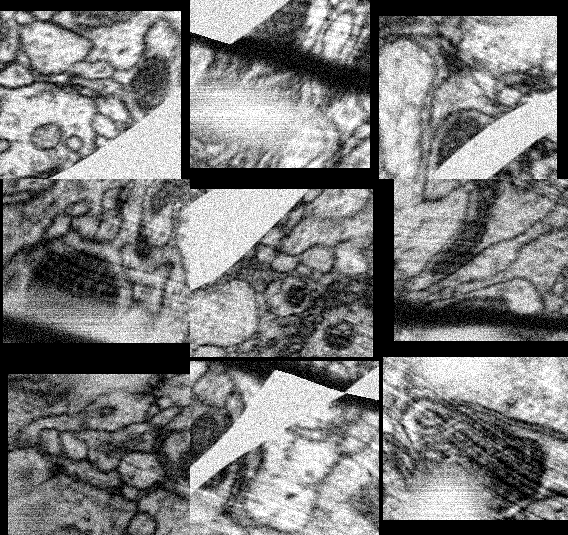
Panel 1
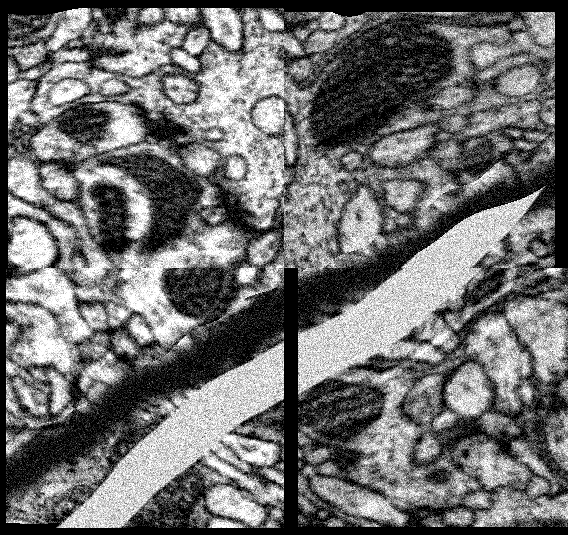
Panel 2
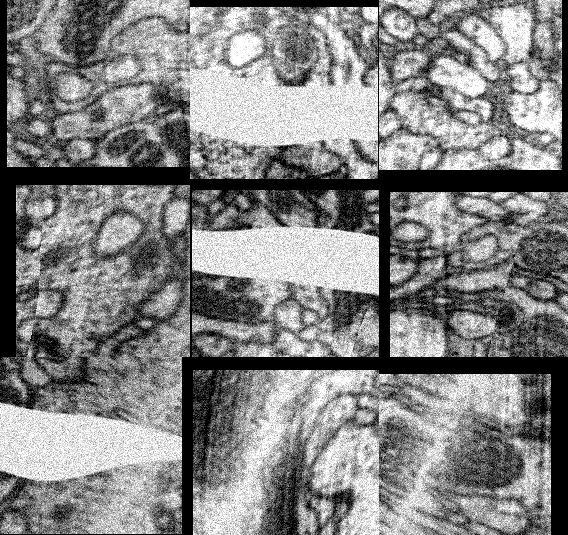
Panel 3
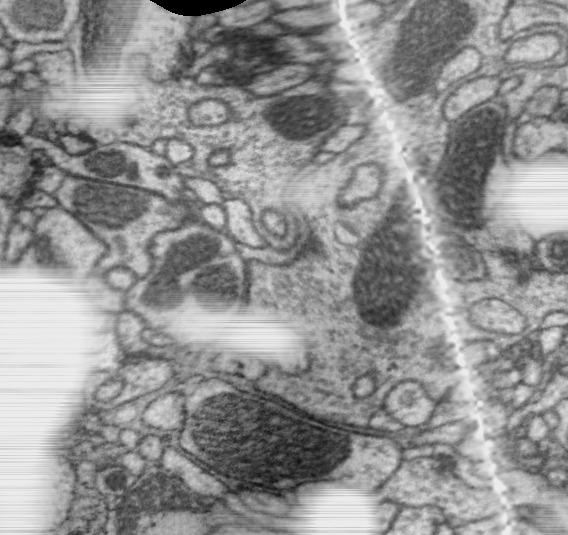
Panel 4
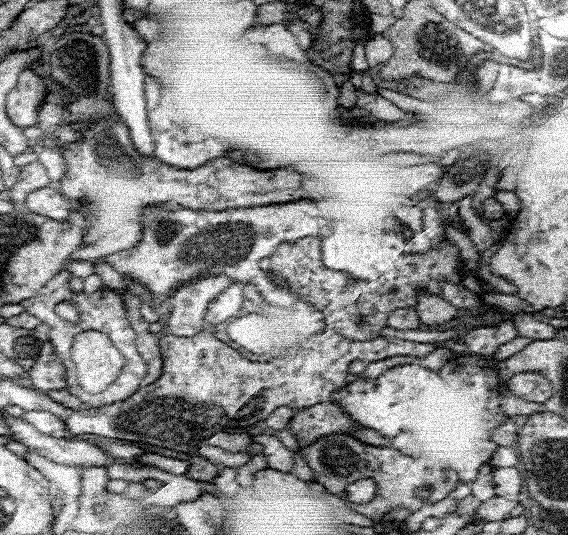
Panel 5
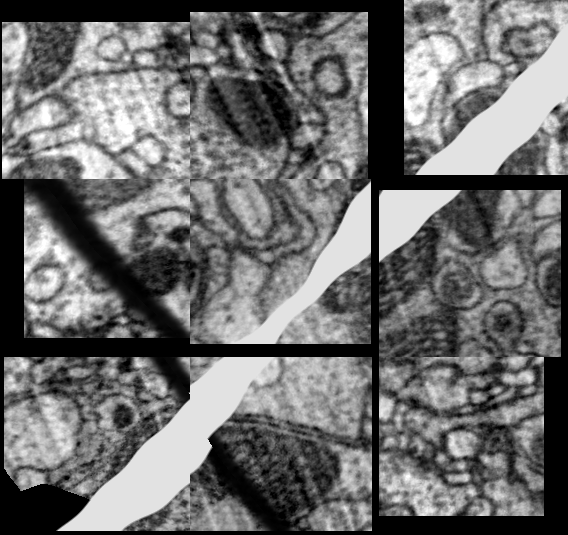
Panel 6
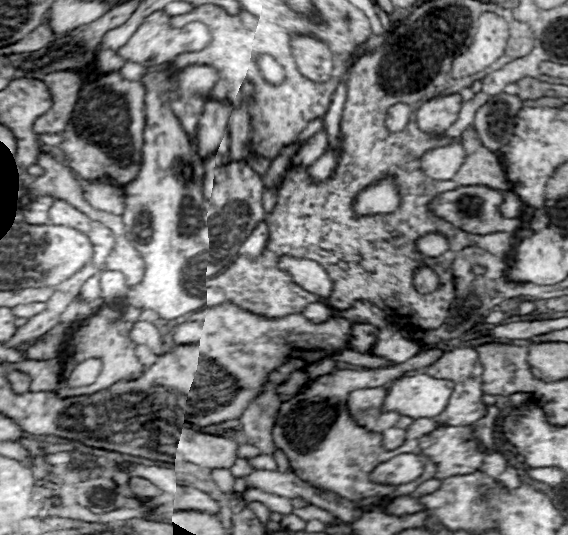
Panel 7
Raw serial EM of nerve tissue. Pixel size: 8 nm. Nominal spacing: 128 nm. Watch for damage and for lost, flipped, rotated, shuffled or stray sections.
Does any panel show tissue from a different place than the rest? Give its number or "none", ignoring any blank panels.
none

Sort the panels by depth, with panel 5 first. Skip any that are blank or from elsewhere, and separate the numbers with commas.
5, 7, 2, 3, 4, 6, 1

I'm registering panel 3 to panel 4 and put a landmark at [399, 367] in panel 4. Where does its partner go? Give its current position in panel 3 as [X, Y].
[215, 171]

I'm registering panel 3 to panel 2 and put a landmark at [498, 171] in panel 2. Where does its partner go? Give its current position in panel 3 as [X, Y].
[289, 495]

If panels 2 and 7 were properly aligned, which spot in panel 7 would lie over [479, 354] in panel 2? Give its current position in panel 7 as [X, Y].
[448, 374]

